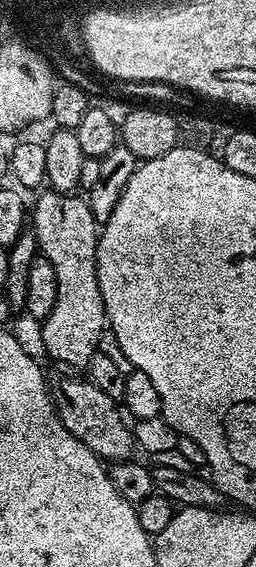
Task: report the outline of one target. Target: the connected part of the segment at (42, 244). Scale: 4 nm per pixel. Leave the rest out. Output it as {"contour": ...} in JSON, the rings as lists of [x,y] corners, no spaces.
{"contour":[[[50,189],[44,193],[38,193],[32,203],[31,229],[37,237],[40,257],[51,260],[51,268],[55,268],[55,280],[59,288],[51,316],[40,323],[41,342],[55,361],[65,366],[85,368],[91,356],[98,353],[99,338],[107,329],[105,301],[97,275],[99,224],[84,197],[77,198],[76,193],[60,194]]]}

